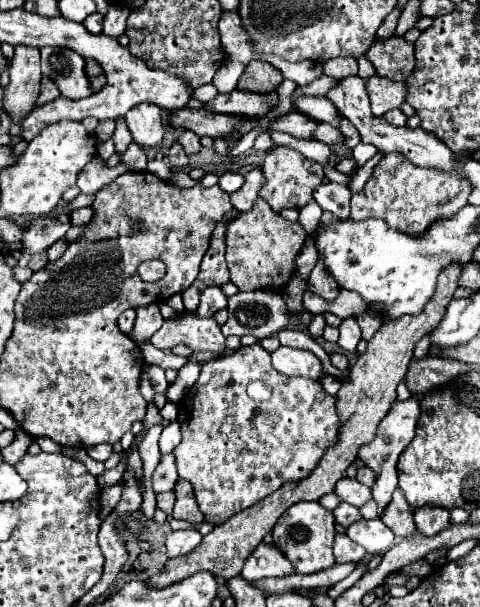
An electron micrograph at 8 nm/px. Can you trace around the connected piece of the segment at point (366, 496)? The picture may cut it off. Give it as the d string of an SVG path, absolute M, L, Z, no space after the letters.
M341 478L337 482L337 486L335 486L335 494L343 502L347 502L347 504L351 504L355 508L361 508L363 504L367 504L371 500L371 488L363 486L355 478Z

